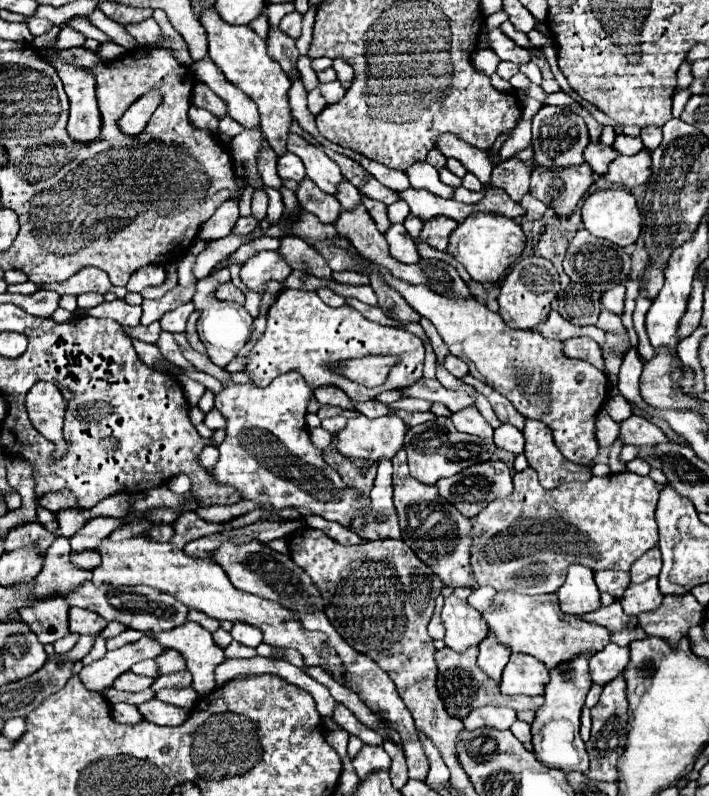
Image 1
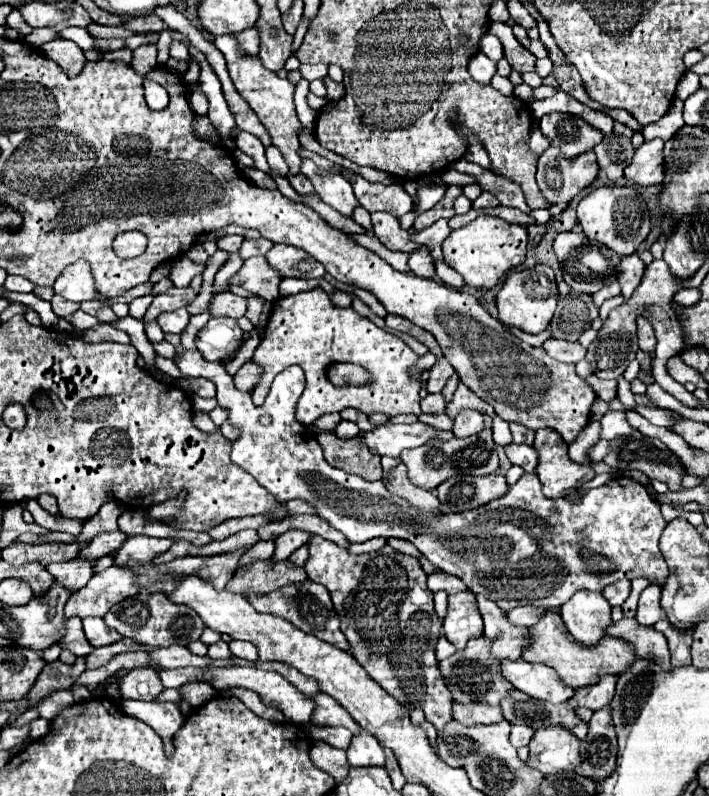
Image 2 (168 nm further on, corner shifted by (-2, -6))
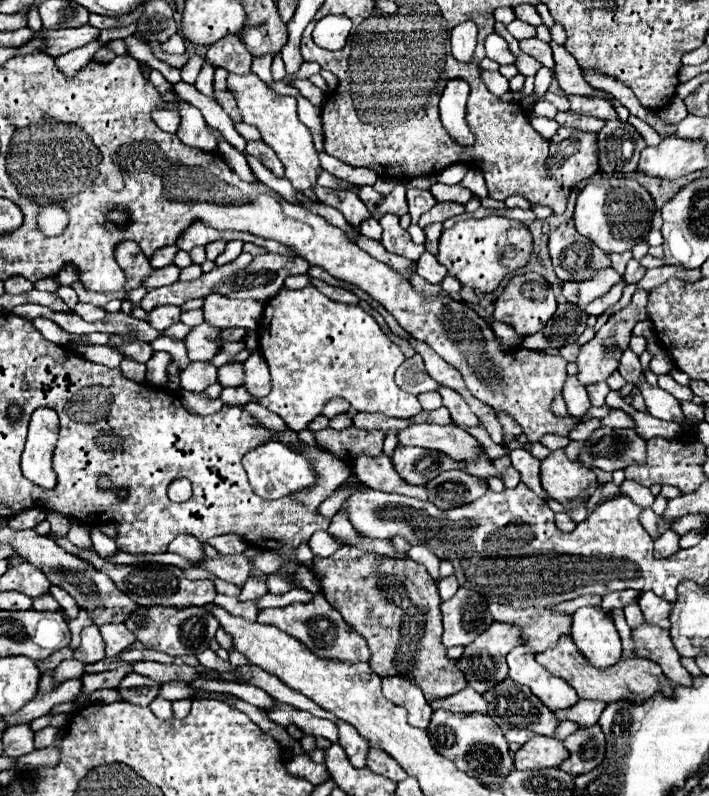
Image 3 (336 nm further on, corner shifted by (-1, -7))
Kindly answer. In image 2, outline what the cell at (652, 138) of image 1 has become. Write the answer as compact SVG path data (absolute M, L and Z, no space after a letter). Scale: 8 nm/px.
M676 99L674 105L670 107L670 111L668 111L658 123L644 126L641 133L643 134L645 141L651 141L656 139L656 137L668 141L682 125L684 125L684 119L682 119L682 101Z

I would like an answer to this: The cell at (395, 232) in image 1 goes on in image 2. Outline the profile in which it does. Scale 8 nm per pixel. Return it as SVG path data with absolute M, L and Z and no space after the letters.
M420 245L416 251L410 253L410 259L408 259L408 267L414 275L418 277L434 277L434 259L430 257L430 253L426 253L426 247Z

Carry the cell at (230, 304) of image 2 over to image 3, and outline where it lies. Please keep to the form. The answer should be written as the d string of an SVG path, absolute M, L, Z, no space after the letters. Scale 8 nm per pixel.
M219 294L205 298L205 322L223 330L223 328L245 328L255 330L261 316L263 304L257 300L231 300Z

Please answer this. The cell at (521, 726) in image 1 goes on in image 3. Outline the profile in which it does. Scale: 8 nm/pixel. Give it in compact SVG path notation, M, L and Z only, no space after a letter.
M513 728L513 730L507 730L505 732L505 738L511 742L511 744L525 744L529 738L533 738L535 734L531 730L523 730L523 728Z

